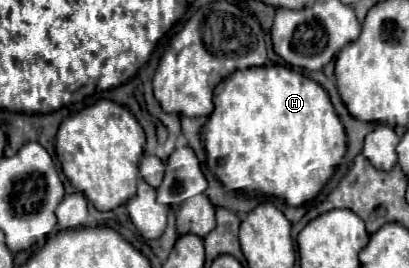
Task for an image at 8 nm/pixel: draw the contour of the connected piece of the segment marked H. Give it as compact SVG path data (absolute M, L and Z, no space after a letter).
M284 65L252 67L228 75L214 91L214 111L204 125L202 135L206 165L224 189L248 195L272 195L284 199L290 207L303 206L314 200L346 153L346 133L334 113L328 93L316 81Z

